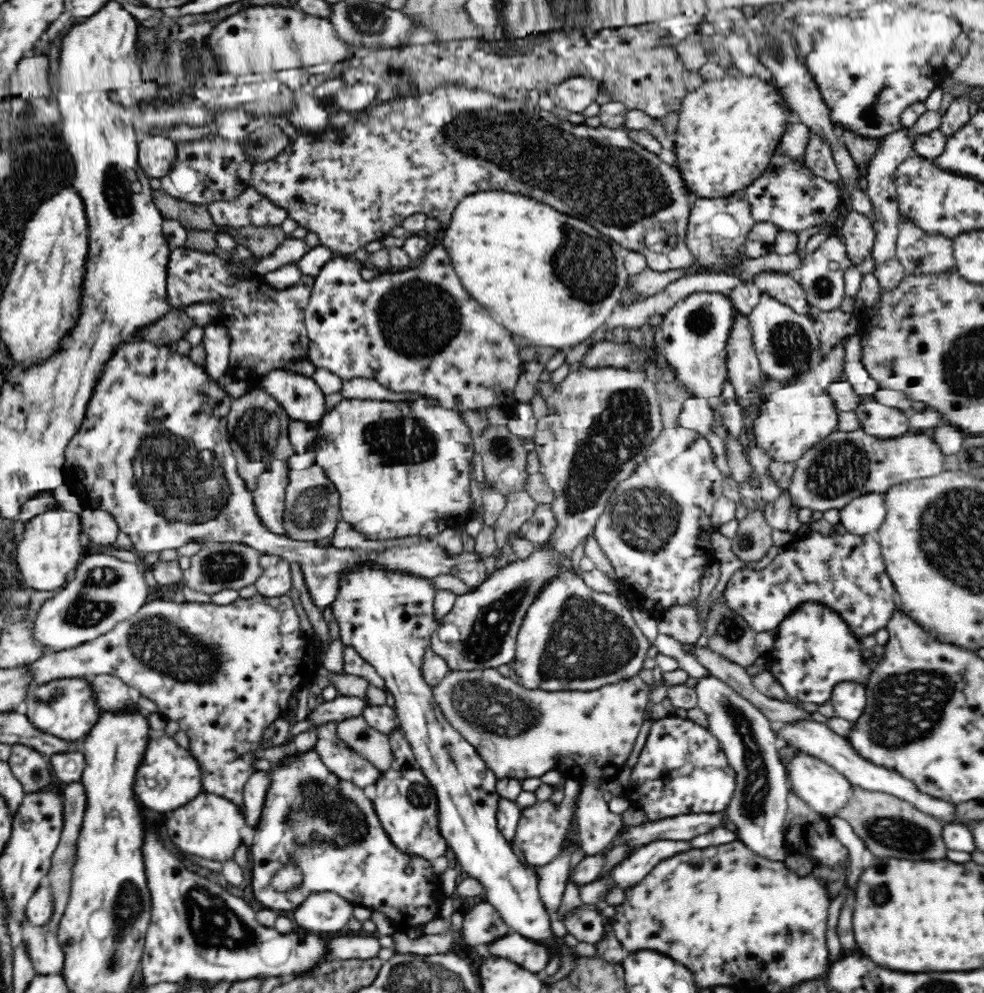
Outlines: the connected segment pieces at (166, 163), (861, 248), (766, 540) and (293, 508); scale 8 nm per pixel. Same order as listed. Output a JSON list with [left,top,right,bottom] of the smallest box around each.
[[137,135,176,178],[837,211,876,266],[731,508,773,563],[282,464,341,542]]

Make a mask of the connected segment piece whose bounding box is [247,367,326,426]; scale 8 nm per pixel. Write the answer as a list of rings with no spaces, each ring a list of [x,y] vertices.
[[[284,367],[251,378],[247,393],[254,389],[269,394],[291,421],[304,421],[315,426],[326,412],[325,394],[314,380]]]

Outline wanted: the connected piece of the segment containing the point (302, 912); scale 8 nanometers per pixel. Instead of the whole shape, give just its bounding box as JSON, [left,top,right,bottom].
[291,891,354,933]

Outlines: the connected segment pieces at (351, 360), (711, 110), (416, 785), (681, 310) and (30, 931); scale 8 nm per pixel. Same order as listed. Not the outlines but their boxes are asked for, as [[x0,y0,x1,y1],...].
[[304,232,522,411],[672,70,795,198],[372,768,449,862],[661,292,738,398],[20,921,66,976]]

